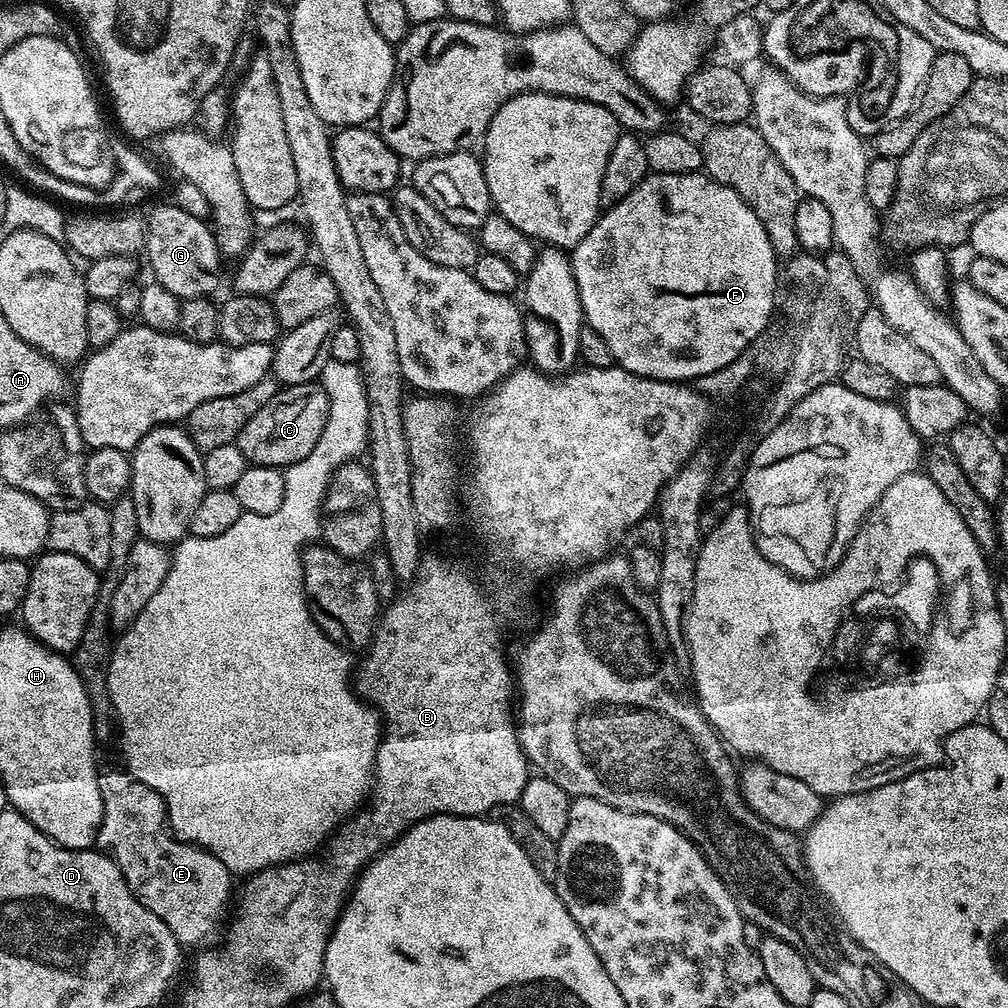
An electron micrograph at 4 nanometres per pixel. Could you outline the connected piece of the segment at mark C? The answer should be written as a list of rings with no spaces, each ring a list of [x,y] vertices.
[[[319,383],[289,384],[281,387],[276,396],[270,398],[270,402],[266,402],[266,406],[262,406],[262,410],[258,410],[258,414],[254,414],[254,418],[250,418],[250,422],[246,422],[246,426],[242,426],[240,437],[237,438],[235,444],[242,450],[249,465],[274,466],[283,470],[289,468],[294,462],[302,462],[302,458],[306,458],[306,454],[310,454],[310,450],[314,450],[314,446],[318,446],[318,438],[322,438],[322,426],[326,426],[329,414],[328,395]]]

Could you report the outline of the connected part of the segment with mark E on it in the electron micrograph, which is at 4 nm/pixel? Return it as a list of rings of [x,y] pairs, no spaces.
[[[116,768],[110,769],[109,772],[101,771],[98,790],[102,794],[104,817],[96,835],[95,847],[112,858],[122,870],[138,902],[142,902],[146,910],[158,914],[158,918],[166,922],[166,926],[181,946],[200,944],[203,940],[214,939],[220,923],[222,928],[230,912],[229,904],[234,896],[232,873],[228,872],[226,866],[222,866],[222,862],[218,862],[218,858],[214,858],[214,854],[210,854],[205,848],[197,848],[185,844],[183,840],[177,840],[168,827],[168,811],[164,799],[154,790],[150,790],[150,786],[135,780],[131,772],[127,770],[119,772]]]

